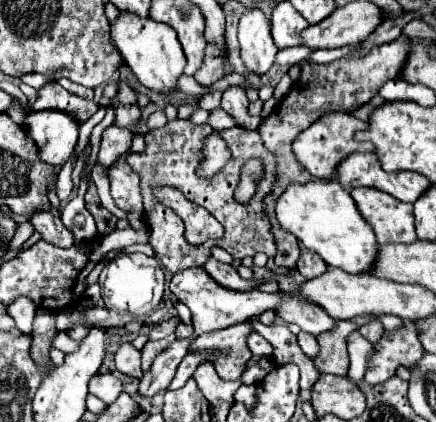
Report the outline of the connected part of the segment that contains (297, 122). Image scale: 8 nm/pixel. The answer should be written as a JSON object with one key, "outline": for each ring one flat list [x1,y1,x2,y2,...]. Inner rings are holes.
{"outline":[[401,35,399,39,373,47,369,53,349,53,343,59,319,65,319,63,307,63,301,61,301,77,297,83,293,83,291,91,279,101,279,105,275,107,275,111,261,121,259,125,259,135,265,143,265,147,269,151,275,153,277,157,277,169,279,169,279,181,273,187,273,193,269,197,265,197,265,207,267,207,267,215,269,221,273,225,273,235,275,235,275,243,277,243,277,257,275,263,279,267,285,269,295,269,297,257,299,257,299,245,297,239,293,235,289,235,287,231,281,229,281,225,277,223,275,217,275,199,277,195,281,195,281,191,285,187,289,187,289,183,307,183,313,181,311,173,295,159,293,155,293,141,297,139,297,135,301,131,305,131,305,127,313,125,317,119,321,119,327,113,333,111,345,111,345,113,353,113,355,109,363,107,365,103,369,103,381,89,381,85,389,79,397,79,397,75,401,75,401,67,405,67,405,59,409,59,409,37]]}

